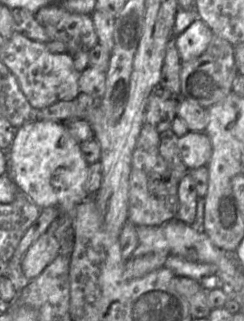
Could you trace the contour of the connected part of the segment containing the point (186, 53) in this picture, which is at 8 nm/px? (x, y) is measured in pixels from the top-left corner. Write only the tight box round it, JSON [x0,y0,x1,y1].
[175,17,213,63]

